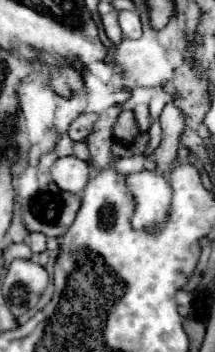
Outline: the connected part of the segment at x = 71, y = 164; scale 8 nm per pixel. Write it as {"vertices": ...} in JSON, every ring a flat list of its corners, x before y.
{"vertices":[[61,157,51,167,53,181,69,193,81,193,87,185,87,181,97,173,93,165,87,161,81,161,77,157]]}

